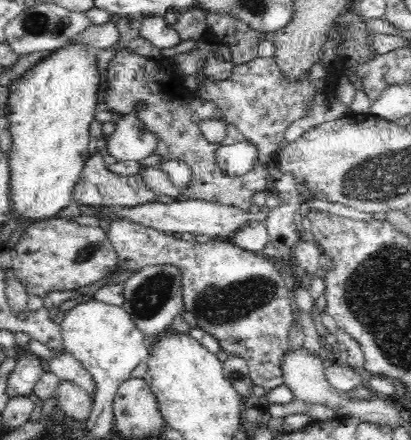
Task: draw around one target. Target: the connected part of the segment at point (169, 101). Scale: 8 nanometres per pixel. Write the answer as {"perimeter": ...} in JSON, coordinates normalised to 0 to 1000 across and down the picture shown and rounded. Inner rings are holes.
{"perimeter":[[[297,109],[268,139],[258,157],[258,198],[253,211],[251,245],[273,259],[292,257],[294,264],[314,259],[328,248],[333,234],[348,234],[350,243],[331,252],[333,268],[348,280],[348,289],[375,302],[382,311],[372,348],[389,352],[384,370],[399,370],[409,361],[445,366],[465,384],[465,414],[436,430],[438,455],[496,455],[540,466],[582,470],[606,480],[613,448],[633,434],[650,432],[657,402],[647,386],[645,368],[623,366],[616,382],[594,398],[555,400],[530,382],[523,348],[535,330],[569,330],[594,325],[599,311],[584,295],[555,277],[550,307],[535,325],[506,323],[487,300],[487,275],[496,270],[540,270],[540,250],[518,230],[501,230],[484,216],[472,218],[472,207],[453,200],[445,170],[423,159],[404,159],[397,134],[358,132]]]}

